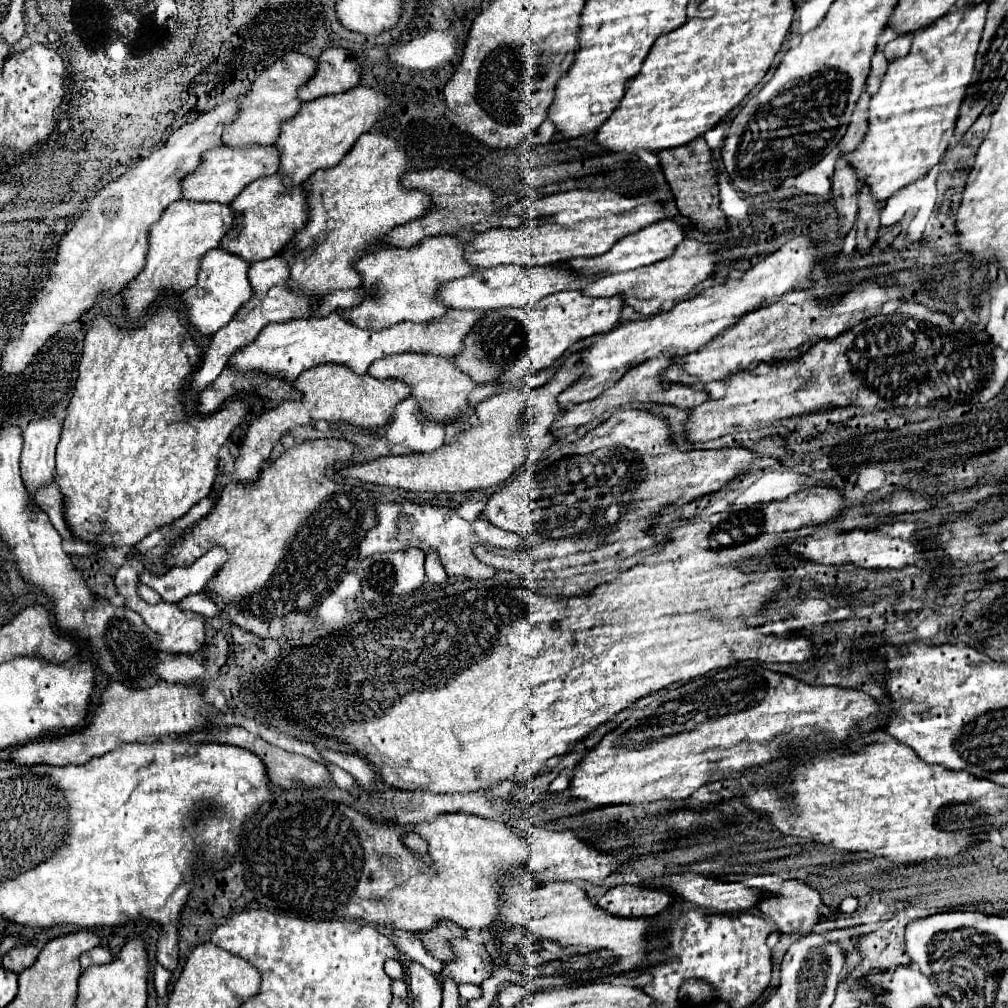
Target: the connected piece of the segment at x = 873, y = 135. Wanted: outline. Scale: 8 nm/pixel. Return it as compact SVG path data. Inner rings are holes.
M987 1L967 3L963 7L949 11L945 17L939 17L935 23L917 29L909 55L889 63L889 69L881 81L879 91L871 97L869 117L867 117L869 131L867 131L863 143L851 155L847 155L851 165L855 165L855 169L859 169L857 171L859 181L865 181L871 185L873 197L879 203L887 201L895 191L917 181L921 175L931 171L931 167L937 165L941 161L943 153L947 151L949 139L953 137L953 131L955 131L961 101L965 99L965 91L973 77L975 53L977 53L977 45L981 41L987 7L989 7Z

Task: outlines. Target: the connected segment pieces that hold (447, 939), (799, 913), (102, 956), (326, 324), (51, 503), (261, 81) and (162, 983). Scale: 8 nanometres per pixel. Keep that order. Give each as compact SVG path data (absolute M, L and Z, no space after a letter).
M443 921L441 925L437 925L437 929L431 929L427 933L421 933L421 937L425 937L425 947L433 953L433 957L441 959L443 963L449 963L455 959L455 951L451 947L453 939L465 937L465 929L459 927L453 921Z
M727 875L725 881L743 881L745 885L753 889L765 889L769 893L769 901L761 901L757 909L769 917L775 923L775 929L779 933L799 933L805 935L813 931L813 927L822 919L818 913L818 907L823 903L819 892L805 885L795 877L773 877L773 875Z
M95 947L95 949L91 949L91 951L85 951L83 955L81 955L81 969L85 971L89 965L101 965L101 963L109 963L113 959L113 955L107 951L107 949L103 949L103 947Z
M453 309L441 319L433 319L427 323L401 321L385 329L361 329L349 319L345 319L341 313L329 313L327 317L313 319L295 319L287 323L269 323L251 345L239 349L229 359L229 365L241 371L259 369L281 375L285 381L295 381L301 371L321 363L341 363L349 365L355 373L365 373L373 361L393 353L425 351L441 357L457 357L463 349L465 337L473 329L473 325L483 317L483 313L485 311L477 309Z
M57 483L41 489L41 493L37 493L37 503L39 507L49 515L53 527L59 531L59 535L63 539L69 541L81 541L79 537L73 535L73 531L69 529L67 521L65 521L65 497L61 495L61 489L57 487Z
M287 53L283 59L275 61L265 73L261 73L249 93L241 97L241 113L229 129L225 129L225 141L223 145L273 145L277 141L277 135L281 133L281 125L295 117L301 109L299 89L307 85L313 75L317 73L317 57L303 55L303 53Z
M161 965L155 967L155 979L153 979L153 983L155 983L155 991L157 991L159 997L165 997L165 995L167 995L169 977L171 977L171 973L169 973L167 969L163 969Z

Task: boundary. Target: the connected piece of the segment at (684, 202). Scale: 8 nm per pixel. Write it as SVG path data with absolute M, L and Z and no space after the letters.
M703 137L693 139L691 143L685 145L685 151L675 151L675 149L665 149L657 153L661 171L673 191L673 197L677 201L677 207L683 215L687 215L701 231L711 231L711 229L725 229L725 213L719 207L719 197L717 197L717 183L715 183L715 171L711 165L711 149L707 147Z

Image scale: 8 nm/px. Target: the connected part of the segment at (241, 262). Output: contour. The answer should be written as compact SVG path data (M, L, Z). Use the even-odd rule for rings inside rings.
M219 247L205 253L205 259L201 259L201 273L195 287L183 293L183 301L189 309L189 321L193 327L197 327L205 335L213 335L217 329L225 327L247 301L253 299L253 287L247 277L249 267L249 261Z

